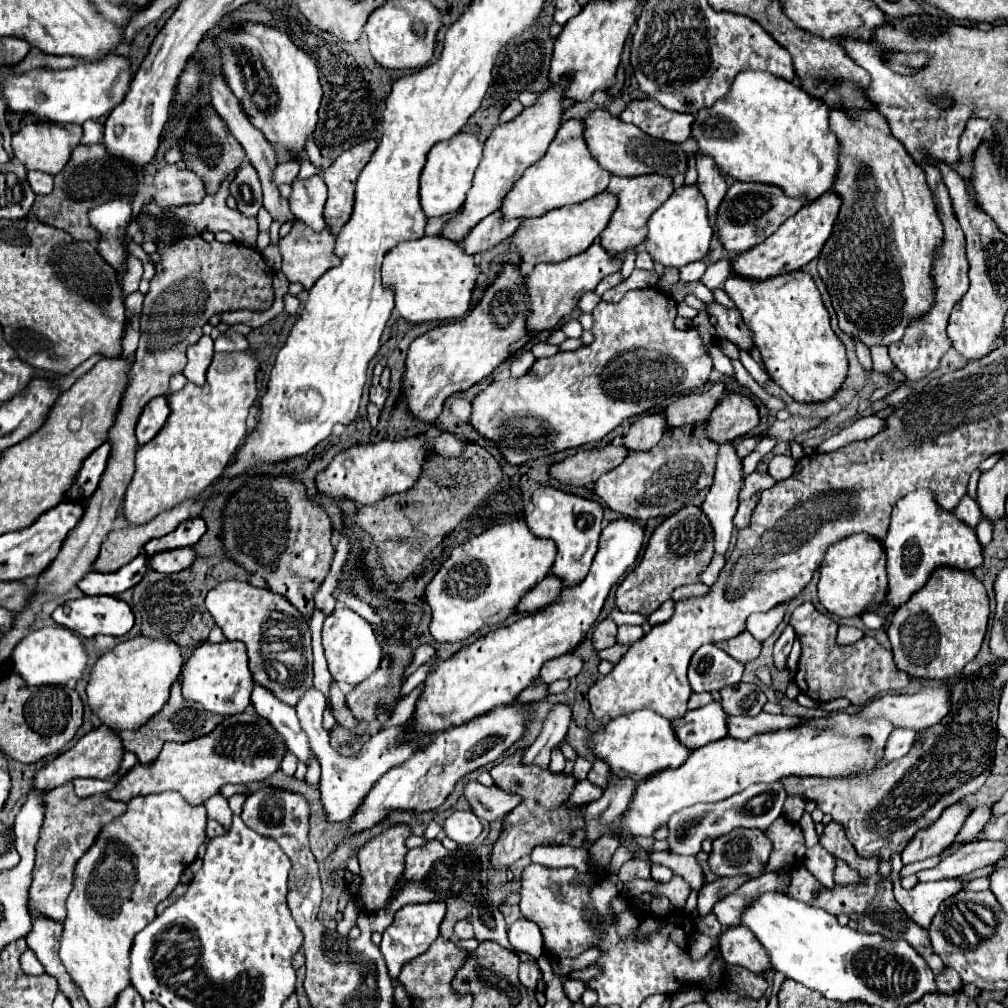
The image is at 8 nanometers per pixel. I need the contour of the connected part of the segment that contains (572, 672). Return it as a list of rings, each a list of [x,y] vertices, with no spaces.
[[[567,653],[567,655],[561,655],[561,657],[555,657],[555,659],[547,661],[541,667],[541,679],[547,685],[551,685],[557,679],[573,679],[573,677],[577,677],[581,669],[583,669],[583,659],[575,657],[573,653]]]

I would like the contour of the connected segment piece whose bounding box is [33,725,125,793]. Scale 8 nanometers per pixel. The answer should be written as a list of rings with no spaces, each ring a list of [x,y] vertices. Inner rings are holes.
[[[101,725],[97,729],[91,729],[87,735],[83,735],[71,749],[67,749],[65,753],[57,755],[51,763],[47,763],[43,769],[37,771],[37,775],[33,777],[33,789],[39,793],[47,793],[63,783],[69,783],[77,777],[89,777],[89,779],[107,779],[111,777],[117,769],[119,763],[123,759],[123,747],[119,743],[119,737],[113,729]]]

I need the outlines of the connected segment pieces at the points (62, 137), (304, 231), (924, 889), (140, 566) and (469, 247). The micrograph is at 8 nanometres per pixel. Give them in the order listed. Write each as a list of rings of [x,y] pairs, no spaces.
[[[29,123],[23,125],[19,133],[13,135],[13,151],[15,159],[21,161],[27,169],[39,169],[43,173],[55,175],[59,173],[67,161],[71,151],[79,145],[83,129],[79,125],[55,125],[55,123]]]
[[[295,221],[291,233],[279,241],[279,249],[283,255],[283,267],[281,271],[291,283],[301,283],[305,289],[309,289],[325,271],[339,265],[339,257],[335,255],[335,237],[329,233],[329,229],[323,229],[321,233],[311,231],[303,221]]]
[[[893,855],[889,879],[895,887],[895,899],[905,909],[905,913],[925,929],[931,925],[931,919],[935,917],[939,905],[947,897],[953,897],[965,885],[965,879],[947,879],[939,883],[917,883],[913,889],[903,889],[899,879],[901,869],[901,855]]]
[[[139,555],[131,563],[127,563],[127,567],[121,567],[115,573],[91,571],[77,583],[77,587],[85,595],[119,595],[135,587],[145,573],[147,573],[147,557]]]
[[[495,211],[491,213],[489,217],[485,217],[483,221],[479,221],[471,233],[467,235],[467,239],[461,243],[461,247],[469,253],[469,255],[475,255],[475,253],[481,253],[481,251],[487,251],[491,247],[495,247],[497,243],[505,241],[517,227],[519,227],[519,219],[511,219],[511,221],[505,221],[501,217],[501,211]]]

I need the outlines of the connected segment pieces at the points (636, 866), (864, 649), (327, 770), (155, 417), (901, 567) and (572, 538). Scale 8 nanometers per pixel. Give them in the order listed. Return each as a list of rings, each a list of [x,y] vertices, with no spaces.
[[[631,859],[631,861],[621,865],[617,877],[619,877],[621,883],[629,883],[633,879],[651,879],[651,869],[649,867],[651,865],[643,859]]]
[[[801,603],[789,621],[801,641],[801,661],[795,673],[795,683],[801,693],[817,699],[837,699],[847,697],[853,705],[865,705],[883,691],[903,691],[909,683],[909,675],[899,671],[893,663],[893,653],[883,649],[873,637],[865,635],[853,647],[841,647],[835,643],[837,623],[819,613],[811,603]]]
[[[309,689],[301,701],[297,703],[297,715],[301,721],[301,727],[307,731],[311,747],[321,763],[321,783],[319,783],[319,793],[321,793],[321,805],[323,805],[323,813],[327,823],[339,823],[339,821],[347,821],[357,805],[363,801],[363,797],[369,793],[369,789],[377,783],[377,779],[387,773],[391,767],[401,765],[405,759],[409,759],[417,749],[425,747],[427,743],[433,741],[433,733],[413,739],[409,741],[405,737],[405,727],[391,727],[391,729],[383,729],[379,733],[375,733],[357,755],[353,757],[345,757],[339,755],[331,745],[329,745],[329,733],[323,729],[323,711],[325,711],[325,697],[321,691],[317,689]]]
[[[167,397],[151,399],[151,403],[145,405],[139,417],[139,423],[137,423],[137,443],[139,445],[149,443],[159,433],[159,429],[165,425],[167,417],[169,417]]]
[[[913,491],[895,505],[891,527],[883,541],[883,547],[887,553],[889,587],[883,603],[875,603],[875,607],[869,607],[869,611],[881,613],[885,621],[893,617],[893,611],[899,605],[907,603],[911,593],[919,591],[927,583],[927,579],[937,567],[973,571],[975,567],[983,565],[983,551],[977,541],[975,529],[967,527],[953,513],[939,509],[931,491]]]
[[[539,487],[533,497],[533,509],[525,515],[527,527],[539,539],[551,539],[557,545],[557,559],[553,563],[551,573],[563,579],[563,587],[573,587],[583,581],[591,561],[597,553],[597,541],[601,535],[603,523],[603,507],[597,501],[589,501],[553,487]]]

